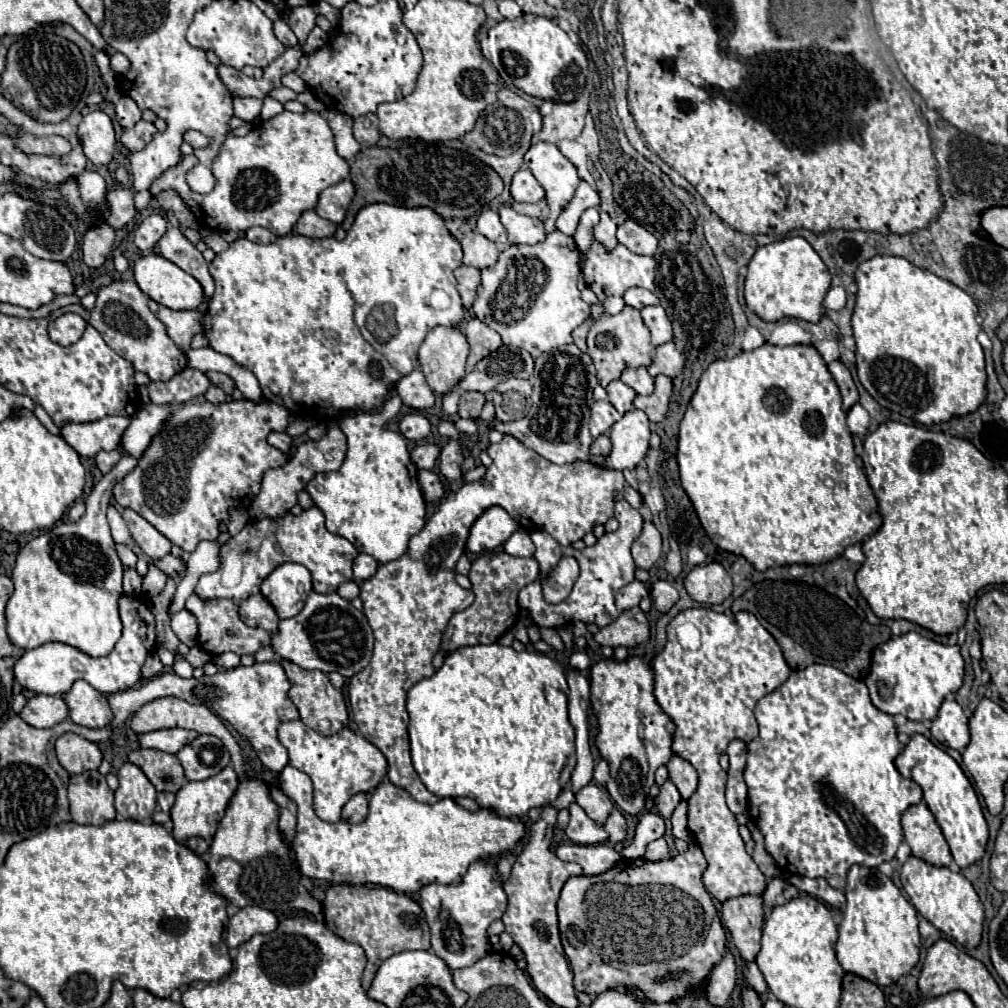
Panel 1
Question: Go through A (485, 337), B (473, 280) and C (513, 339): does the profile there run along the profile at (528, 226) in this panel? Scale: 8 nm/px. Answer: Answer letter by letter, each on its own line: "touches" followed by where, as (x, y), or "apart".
A: apart
B: apart
C: touches (528, 243)

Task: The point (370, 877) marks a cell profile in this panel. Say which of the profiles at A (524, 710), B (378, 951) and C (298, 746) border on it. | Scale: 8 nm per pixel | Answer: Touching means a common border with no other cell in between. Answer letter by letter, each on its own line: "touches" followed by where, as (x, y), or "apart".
A: touches (497, 812)
B: touches (375, 885)
C: touches (313, 794)

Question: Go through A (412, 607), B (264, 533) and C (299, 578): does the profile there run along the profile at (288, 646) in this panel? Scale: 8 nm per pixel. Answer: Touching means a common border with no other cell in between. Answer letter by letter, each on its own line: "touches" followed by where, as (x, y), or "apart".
A: touches (372, 645)
B: touches (323, 592)
C: touches (300, 609)

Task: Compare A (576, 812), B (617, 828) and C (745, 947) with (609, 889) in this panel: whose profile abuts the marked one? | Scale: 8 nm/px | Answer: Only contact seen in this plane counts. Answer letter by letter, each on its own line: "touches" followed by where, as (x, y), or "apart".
A: apart
B: apart
C: touches (721, 921)

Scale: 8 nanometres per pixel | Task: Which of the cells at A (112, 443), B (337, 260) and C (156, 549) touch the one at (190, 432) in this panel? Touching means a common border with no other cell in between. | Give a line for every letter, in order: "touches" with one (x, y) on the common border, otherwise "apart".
A: apart
B: touches (278, 403)
C: touches (149, 523)

